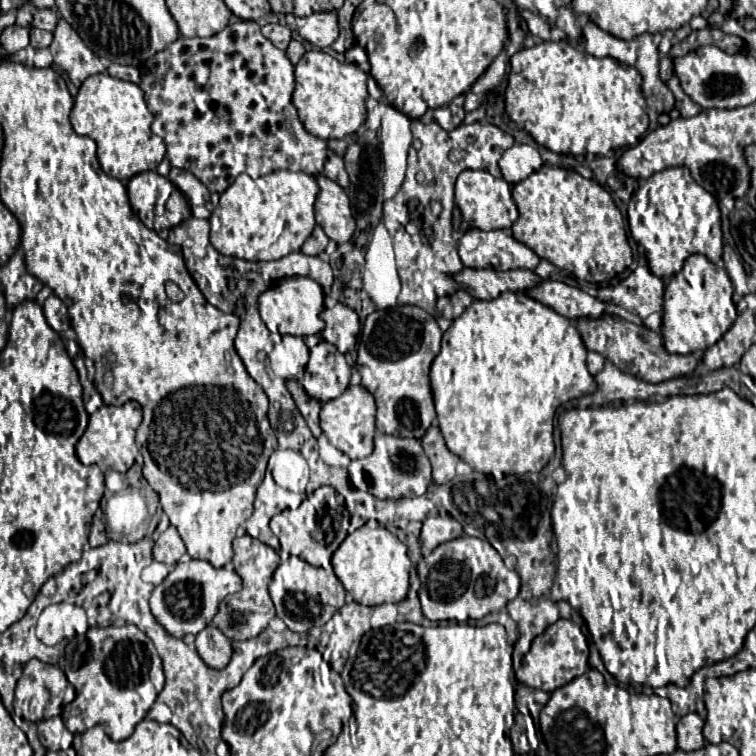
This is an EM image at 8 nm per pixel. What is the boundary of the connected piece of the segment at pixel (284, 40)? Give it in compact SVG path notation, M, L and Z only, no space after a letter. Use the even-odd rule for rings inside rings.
M266 24L262 26L262 34L278 48L278 50L286 50L290 40L292 40L292 32L288 26L280 26L280 24Z

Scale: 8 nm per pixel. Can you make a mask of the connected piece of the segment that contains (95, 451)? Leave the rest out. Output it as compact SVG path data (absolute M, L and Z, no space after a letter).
M126 402L122 406L102 406L90 416L88 428L80 438L80 442L76 444L76 454L80 462L86 466L88 464L106 466L124 474L134 464L134 458L138 454L138 446L134 438L140 422L142 422L142 408L138 402Z

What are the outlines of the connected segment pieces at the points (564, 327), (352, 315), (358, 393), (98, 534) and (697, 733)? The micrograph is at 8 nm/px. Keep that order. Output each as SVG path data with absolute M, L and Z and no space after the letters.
M504 292L496 300L472 302L444 332L442 350L430 370L442 436L448 450L464 460L459 460L456 476L482 472L504 486L505 475L540 472L554 454L552 422L558 406L596 390L596 382L586 368L586 354L576 326L524 292Z
M336 304L334 308L326 308L322 312L322 318L326 322L326 328L322 332L324 340L334 344L342 354L354 350L360 332L358 314L344 304Z
M348 386L348 390L322 406L320 426L332 446L348 454L352 460L370 456L374 450L374 432L376 432L376 404L374 396L364 386Z
M98 512L94 516L94 522L92 522L92 532L90 532L90 546L96 548L96 546L102 546L106 544L108 538L106 538L106 530L104 530L104 522L102 522L102 514Z
M686 714L678 720L676 732L678 732L678 748L680 750L700 750L704 748L706 740L702 736L704 720L698 714Z

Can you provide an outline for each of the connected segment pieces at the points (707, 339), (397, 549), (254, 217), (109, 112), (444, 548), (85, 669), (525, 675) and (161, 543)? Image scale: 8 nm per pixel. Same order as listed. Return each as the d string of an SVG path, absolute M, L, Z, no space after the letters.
M692 254L684 268L670 280L664 292L662 336L664 348L670 354L704 352L714 346L734 324L736 306L732 302L734 286L723 267L708 262L704 254Z
M376 520L367 521L362 528L346 536L340 548L332 556L332 566L346 590L346 602L358 602L362 606L378 606L386 602L402 602L408 592L410 558L406 544L402 544L392 532L380 526Z
M276 170L266 176L252 180L248 174L238 176L234 184L220 196L220 204L210 216L210 242L212 246L224 254L242 260L280 260L290 252L298 252L302 244L312 236L316 228L314 220L314 202L320 192L316 176L306 172L292 172L292 170Z
M108 72L84 80L70 112L70 122L76 134L88 136L96 142L102 170L120 182L128 182L140 172L156 170L166 156L164 140L150 130L154 114L150 114L146 106L144 92L132 82L112 78Z
M460 536L440 544L430 556L418 564L422 588L418 592L422 612L428 620L480 620L490 612L502 610L520 592L520 576L508 570L500 554L488 540Z
M134 624L88 628L86 634L76 636L66 646L64 674L76 688L74 702L62 710L64 726L72 734L80 734L82 726L88 730L100 724L116 742L126 740L134 732L164 688L164 670L156 646Z
M556 620L532 642L529 652L522 660L522 668L515 672L516 680L530 688L540 688L544 692L554 692L556 688L568 684L576 676L582 676L588 666L589 645L582 630L572 620Z
M168 528L164 534L154 544L154 560L164 562L164 564L176 564L182 556L186 554L186 546L176 532L176 528Z

